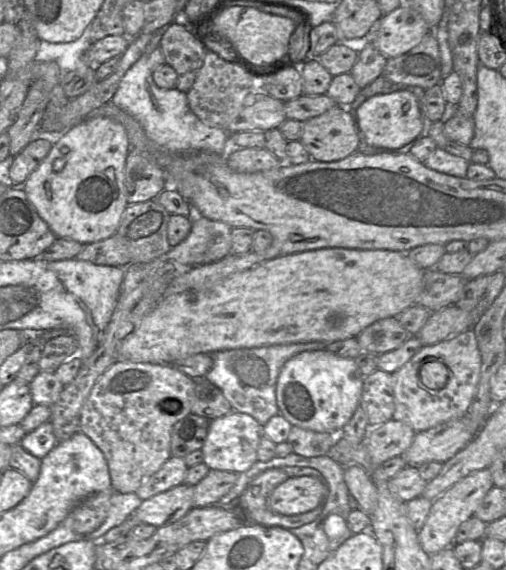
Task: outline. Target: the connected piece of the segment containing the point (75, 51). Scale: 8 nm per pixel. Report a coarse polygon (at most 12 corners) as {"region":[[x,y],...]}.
{"region":[[83,35],[73,42],[41,41],[35,60],[55,61],[62,77],[90,66],[91,42]]}

